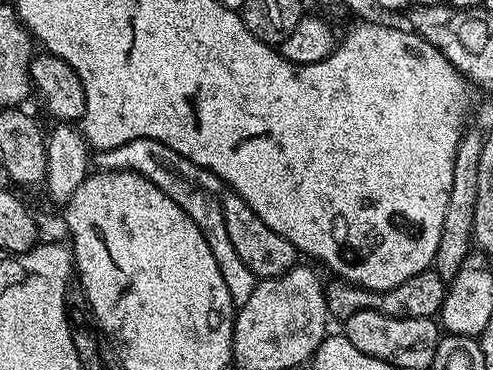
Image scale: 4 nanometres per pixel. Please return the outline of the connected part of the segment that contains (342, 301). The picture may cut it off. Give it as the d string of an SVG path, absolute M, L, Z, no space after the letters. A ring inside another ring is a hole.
M435 268L419 272L419 276L411 276L411 280L403 280L399 288L390 290L364 290L353 282L344 280L325 282L325 299L330 315L334 319L344 320L355 316L355 312L370 310L383 316L399 316L400 318L431 318L436 319L441 312L447 289L446 279L439 276Z

